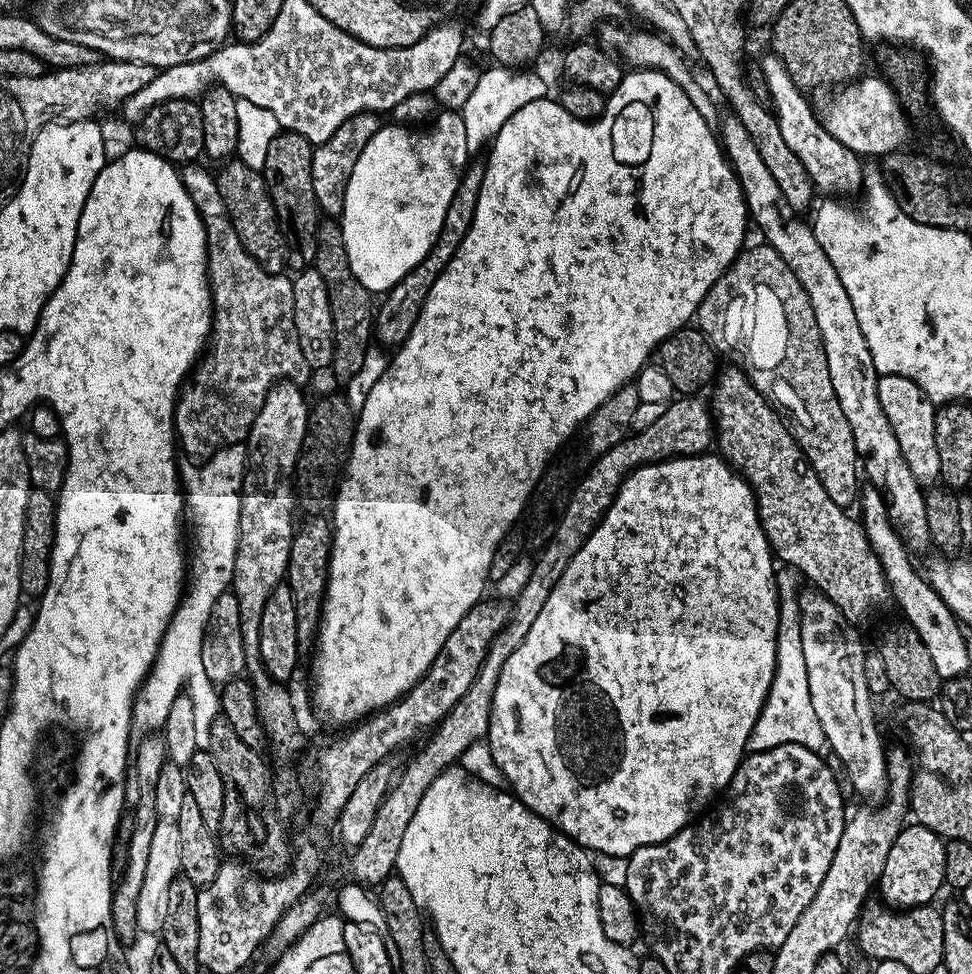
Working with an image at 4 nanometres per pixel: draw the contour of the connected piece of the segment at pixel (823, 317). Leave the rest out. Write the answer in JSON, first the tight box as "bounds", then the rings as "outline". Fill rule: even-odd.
{"bounds":[718,115,929,546],"outline":[[[721,115],[718,136],[723,152],[740,180],[740,191],[744,193],[744,201],[755,231],[757,228],[768,239],[765,240],[767,247],[775,250],[782,258],[782,262],[790,266],[794,278],[802,282],[802,290],[806,290],[806,298],[810,298],[810,306],[814,310],[814,322],[818,322],[820,341],[826,350],[826,366],[830,366],[830,383],[834,385],[834,394],[838,394],[838,406],[842,406],[842,414],[846,414],[846,422],[850,422],[856,455],[862,461],[863,475],[864,472],[868,475],[867,483],[886,497],[891,523],[898,526],[903,539],[912,546],[914,544],[927,545],[929,534],[926,524],[925,489],[916,481],[914,474],[910,474],[910,466],[906,466],[906,458],[902,458],[902,446],[898,446],[898,438],[894,438],[894,426],[890,426],[890,418],[886,418],[886,410],[882,410],[882,402],[878,402],[880,376],[874,366],[874,358],[870,358],[870,346],[866,346],[862,326],[858,326],[854,306],[850,306],[850,294],[846,294],[846,286],[842,286],[842,278],[838,278],[838,272],[834,270],[834,266],[830,266],[830,260],[826,258],[826,252],[822,250],[822,246],[818,246],[818,238],[814,238],[812,233],[812,224],[808,222],[803,224],[800,218],[785,211],[782,190],[778,188],[778,182],[774,182],[774,174],[770,174],[766,162],[762,162],[762,154],[758,154],[750,134],[746,134],[746,126],[742,126],[742,122],[736,115]]]}

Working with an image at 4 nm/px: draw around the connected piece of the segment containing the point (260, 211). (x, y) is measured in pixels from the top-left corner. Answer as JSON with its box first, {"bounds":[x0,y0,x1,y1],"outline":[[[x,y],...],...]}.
{"bounds":[214,158,288,273],"outline":[[[237,158],[229,159],[221,168],[224,169],[220,173],[217,171],[214,177],[217,188],[221,192],[222,201],[229,212],[229,218],[234,224],[234,230],[238,230],[238,238],[242,238],[242,246],[268,272],[283,273],[288,263],[288,244],[284,241],[284,231],[280,229],[280,223],[274,210],[274,202],[268,193],[268,183],[265,182],[259,171],[244,165]]]}

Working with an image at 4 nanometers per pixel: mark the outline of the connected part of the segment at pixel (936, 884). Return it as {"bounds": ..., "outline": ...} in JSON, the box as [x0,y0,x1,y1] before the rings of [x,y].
{"bounds":[878,822,946,910],"outline":[[[915,822],[901,828],[890,854],[886,854],[886,866],[878,881],[879,899],[893,910],[920,908],[923,904],[932,904],[940,888],[945,887],[946,850],[944,837],[934,830]]]}

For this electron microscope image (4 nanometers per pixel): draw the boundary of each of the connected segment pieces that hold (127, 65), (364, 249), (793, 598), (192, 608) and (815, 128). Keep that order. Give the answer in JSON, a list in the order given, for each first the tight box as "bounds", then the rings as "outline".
[{"bounds":[3,59,157,129],"outline":[[[105,59],[84,67],[52,70],[34,78],[3,76],[3,81],[19,97],[31,129],[41,129],[56,121],[87,120],[95,117],[95,112],[100,112],[103,108],[119,109],[131,96],[138,94],[142,86],[150,86],[157,75],[157,69],[151,68],[149,64]]]},{"bounds":[338,111,470,294],"outline":[[[441,111],[431,121],[427,130],[413,130],[408,126],[391,127],[381,126],[370,138],[370,142],[366,142],[358,162],[354,162],[352,173],[350,174],[350,182],[346,186],[344,214],[338,220],[342,230],[342,238],[346,242],[346,258],[350,258],[350,270],[354,270],[354,278],[358,278],[358,282],[362,282],[362,286],[366,286],[366,290],[373,294],[391,292],[394,285],[403,276],[410,274],[410,270],[414,270],[414,266],[418,266],[418,262],[422,262],[422,258],[426,258],[430,246],[434,246],[434,238],[438,238],[438,230],[442,230],[442,218],[446,218],[446,210],[450,206],[450,198],[454,198],[454,190],[458,190],[461,175],[470,160],[470,153],[466,146],[466,122],[459,111]]]},{"bounds":[748,566,825,753],"outline":[[[784,566],[777,571],[776,595],[780,597],[780,613],[776,635],[776,669],[766,702],[748,739],[749,753],[765,752],[783,744],[801,744],[817,750],[825,747],[822,725],[818,722],[818,714],[814,714],[813,704],[810,703],[810,682],[806,682],[806,657],[802,655],[799,584],[802,584],[802,580],[796,569]]]},{"bounds":[130,443,247,749],"outline":[[[243,443],[229,444],[225,448],[217,449],[215,455],[204,463],[190,469],[185,478],[182,478],[182,488],[185,497],[185,509],[194,528],[194,544],[196,557],[190,560],[190,577],[186,582],[186,591],[178,604],[178,614],[171,617],[168,629],[160,638],[160,649],[152,662],[152,669],[147,672],[139,685],[135,700],[130,705],[130,720],[133,725],[141,728],[141,733],[152,734],[163,729],[166,714],[170,714],[170,706],[184,691],[184,684],[188,684],[186,695],[192,699],[196,721],[194,731],[198,737],[198,749],[207,749],[210,742],[210,726],[214,726],[217,716],[220,715],[220,693],[217,685],[206,678],[206,670],[202,670],[202,642],[208,631],[210,610],[214,610],[214,602],[231,587],[234,562],[237,560],[238,525],[241,517],[241,487],[244,484],[244,474],[247,468],[247,447]]]},{"bounds":[760,54,865,194],"outline":[[[768,54],[760,60],[761,68],[766,76],[766,84],[769,86],[772,100],[770,107],[778,122],[778,130],[782,130],[782,138],[794,154],[798,154],[798,162],[806,166],[806,174],[810,174],[813,185],[826,192],[824,194],[840,194],[836,192],[852,192],[861,187],[865,169],[860,168],[861,157],[851,152],[830,130],[826,130],[820,123],[820,117],[808,105],[805,93],[794,82],[790,70],[774,54]]]}]

